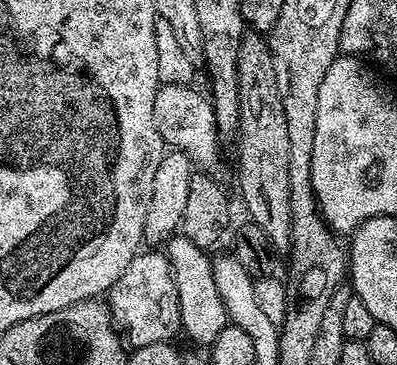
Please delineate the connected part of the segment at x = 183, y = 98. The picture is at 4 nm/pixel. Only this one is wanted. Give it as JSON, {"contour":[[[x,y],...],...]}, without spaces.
{"contour":[[[166,83],[161,85],[154,97],[154,125],[169,148],[186,151],[193,164],[200,169],[212,169],[220,159],[222,136],[216,130],[216,118],[212,100],[207,94],[195,91],[187,83]]]}

